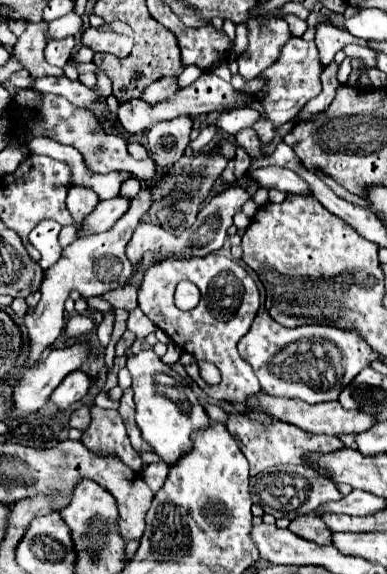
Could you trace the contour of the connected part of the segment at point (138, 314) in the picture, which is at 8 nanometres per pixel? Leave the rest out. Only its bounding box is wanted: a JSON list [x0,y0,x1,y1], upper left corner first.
[127,307,157,339]

